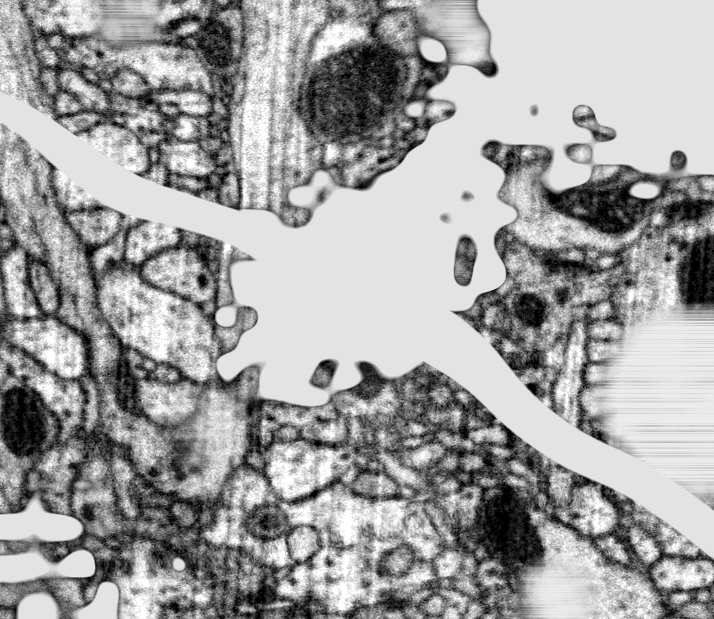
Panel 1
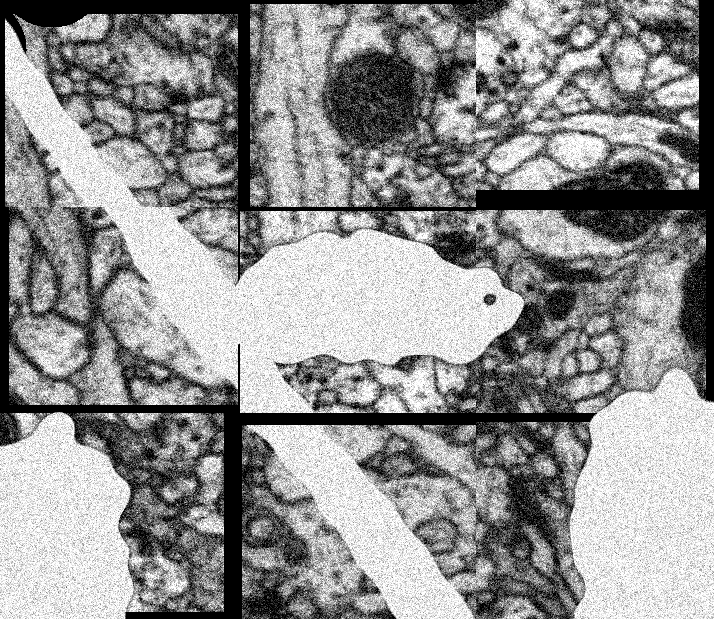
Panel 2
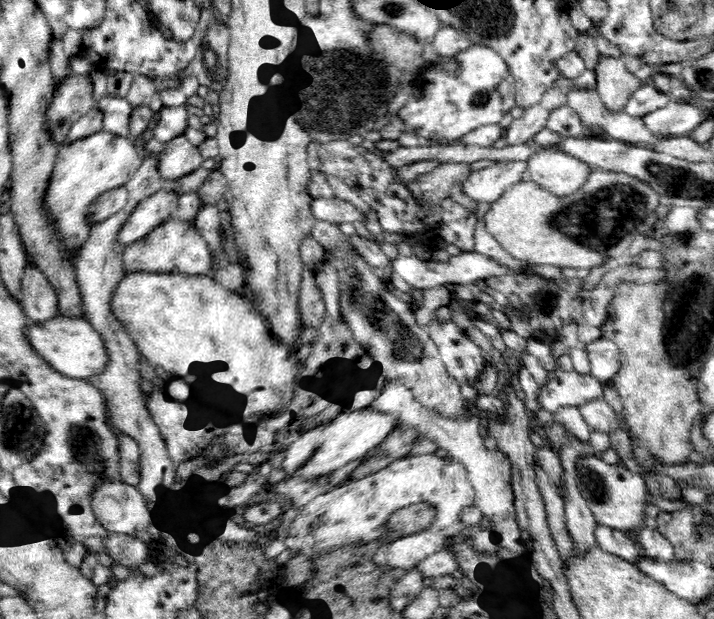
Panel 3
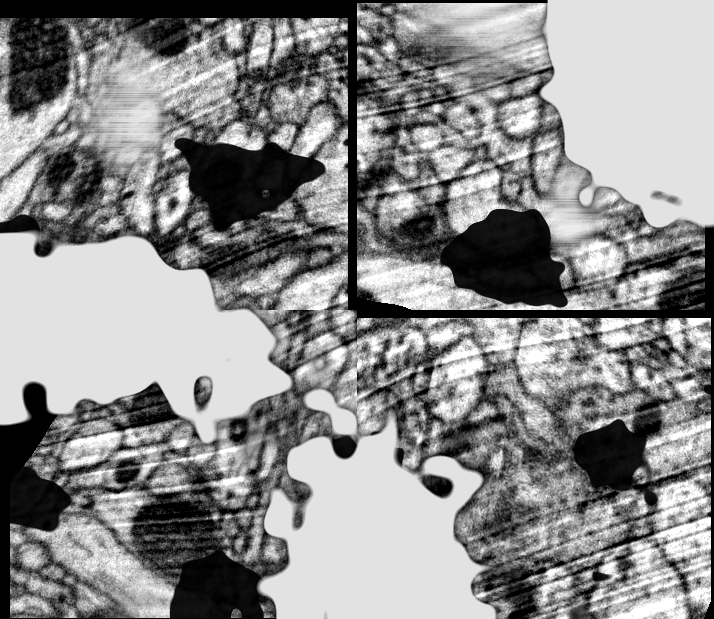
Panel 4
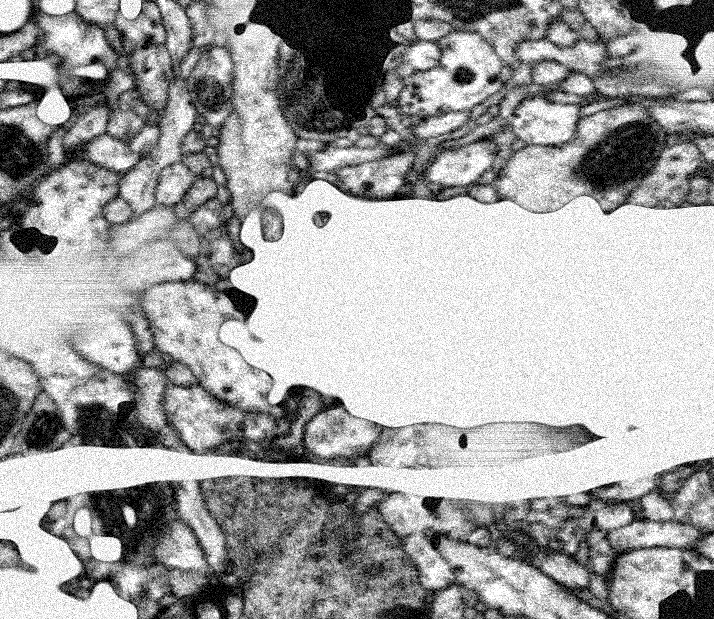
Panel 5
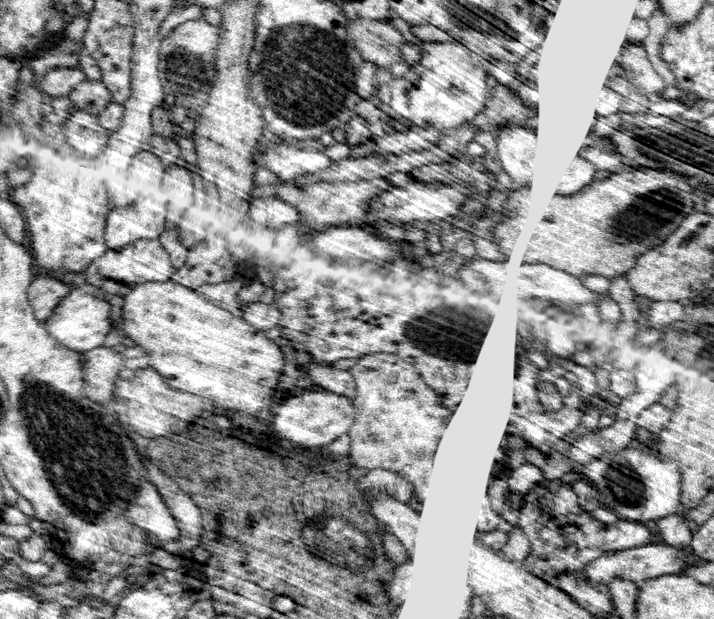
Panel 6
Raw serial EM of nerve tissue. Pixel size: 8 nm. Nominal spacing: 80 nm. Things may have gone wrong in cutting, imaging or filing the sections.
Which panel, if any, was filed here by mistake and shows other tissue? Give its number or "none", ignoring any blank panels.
none

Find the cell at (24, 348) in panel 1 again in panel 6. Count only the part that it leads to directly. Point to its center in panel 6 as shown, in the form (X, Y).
(80, 318)

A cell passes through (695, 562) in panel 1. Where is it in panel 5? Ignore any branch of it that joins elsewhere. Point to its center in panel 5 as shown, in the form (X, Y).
(641, 534)

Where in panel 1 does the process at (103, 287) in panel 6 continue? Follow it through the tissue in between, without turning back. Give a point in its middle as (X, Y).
(181, 270)

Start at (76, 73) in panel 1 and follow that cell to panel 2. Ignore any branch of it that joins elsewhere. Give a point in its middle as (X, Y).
(122, 119)

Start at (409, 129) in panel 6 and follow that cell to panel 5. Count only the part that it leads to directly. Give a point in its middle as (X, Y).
(441, 125)

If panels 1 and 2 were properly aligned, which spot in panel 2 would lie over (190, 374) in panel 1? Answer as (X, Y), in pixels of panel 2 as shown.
(185, 365)

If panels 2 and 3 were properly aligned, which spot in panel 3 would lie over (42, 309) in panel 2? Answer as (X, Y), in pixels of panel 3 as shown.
(40, 313)

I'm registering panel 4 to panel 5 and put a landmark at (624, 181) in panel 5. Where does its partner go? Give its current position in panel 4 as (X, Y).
(62, 55)

